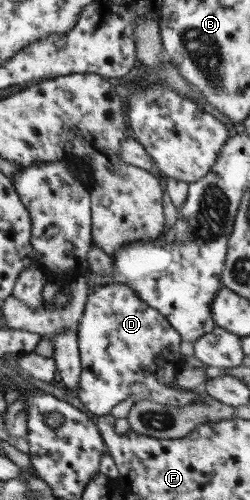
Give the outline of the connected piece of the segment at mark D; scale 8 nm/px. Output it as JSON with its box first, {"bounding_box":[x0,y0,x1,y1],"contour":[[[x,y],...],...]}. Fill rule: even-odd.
{"bounding_box":[74,283,199,417],"contour":[[[111,283],[91,292],[77,334],[82,372],[79,386],[74,390],[74,394],[79,397],[93,417],[110,414],[113,406],[129,397],[139,401],[161,402],[169,406],[185,405],[191,401],[195,403],[199,399],[199,392],[179,390],[173,386],[183,362],[183,356],[179,352],[182,341],[180,335],[157,310],[142,302],[131,287],[123,283]]]}

